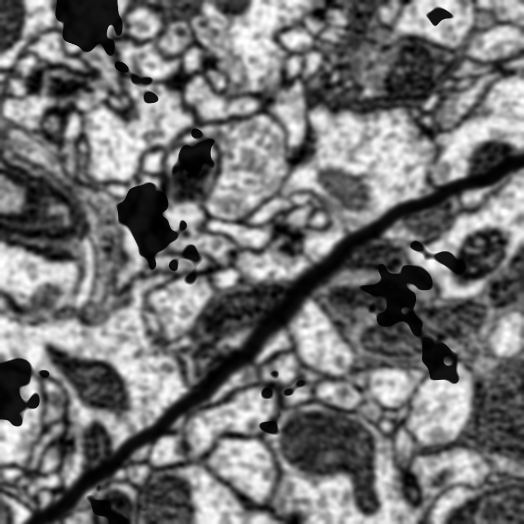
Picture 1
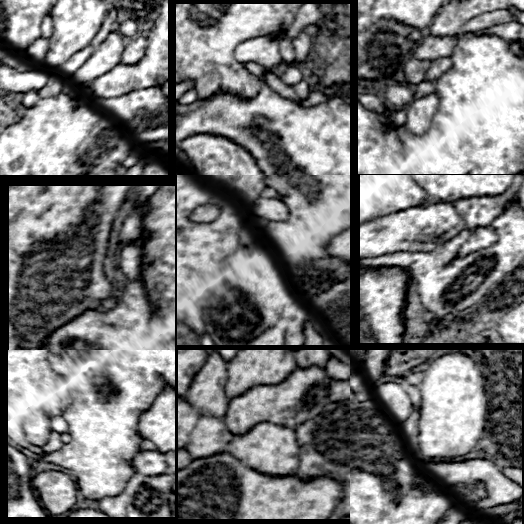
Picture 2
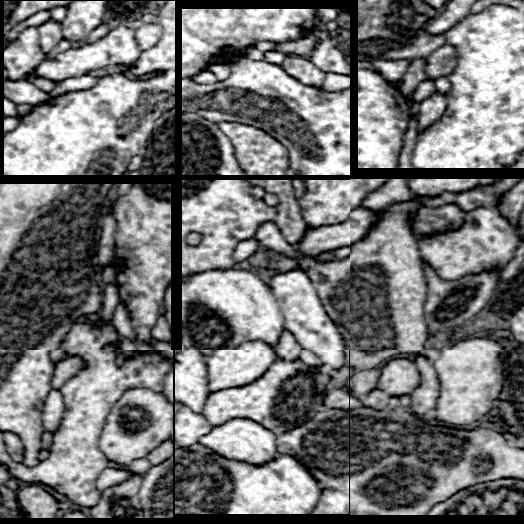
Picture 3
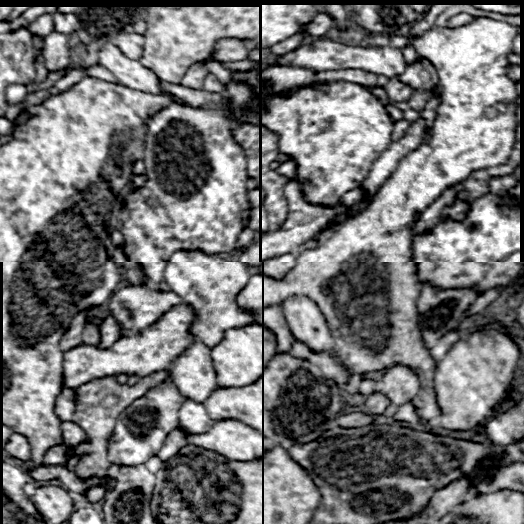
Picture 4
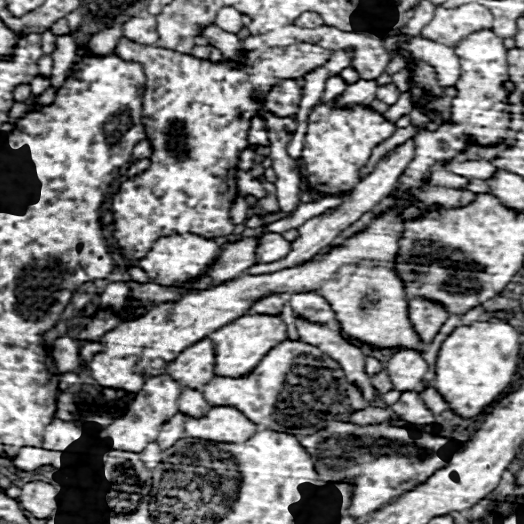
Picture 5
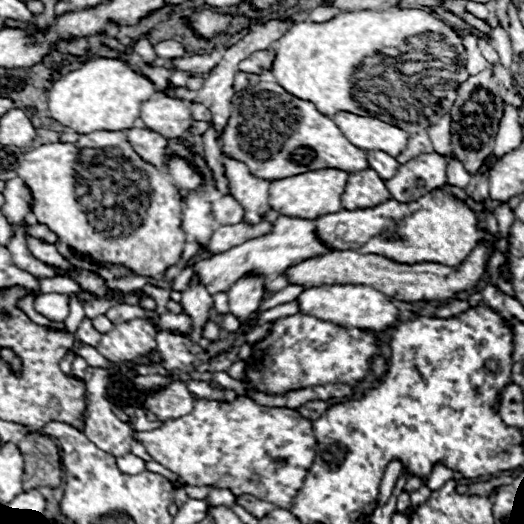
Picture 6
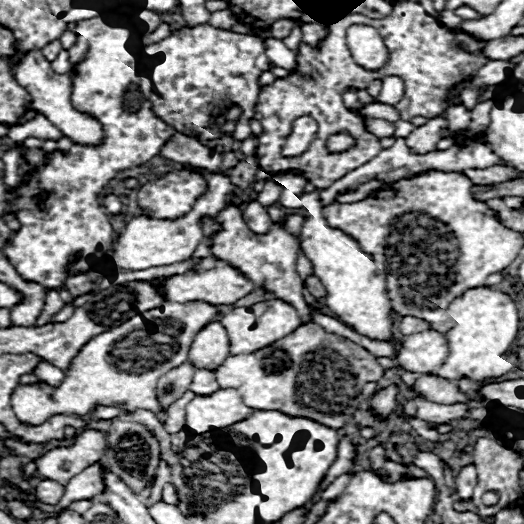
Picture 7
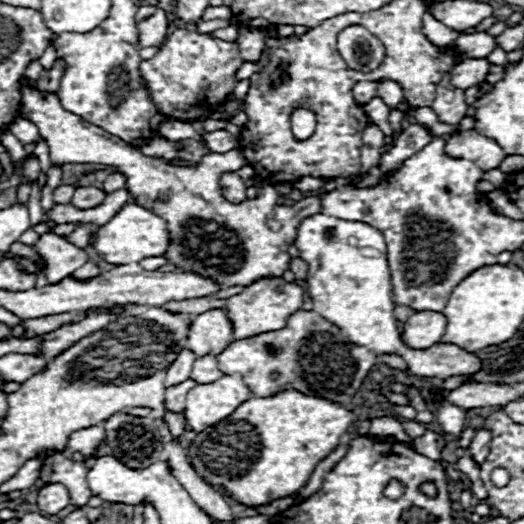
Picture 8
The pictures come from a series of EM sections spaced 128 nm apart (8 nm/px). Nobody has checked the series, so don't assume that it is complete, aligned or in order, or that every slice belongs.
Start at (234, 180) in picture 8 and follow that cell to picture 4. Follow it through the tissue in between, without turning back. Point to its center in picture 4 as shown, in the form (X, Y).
(277, 265)

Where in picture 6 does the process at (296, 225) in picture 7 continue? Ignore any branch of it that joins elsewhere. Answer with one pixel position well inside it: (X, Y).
(288, 242)

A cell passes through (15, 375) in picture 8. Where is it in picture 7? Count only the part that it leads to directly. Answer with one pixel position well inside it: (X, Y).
(50, 373)

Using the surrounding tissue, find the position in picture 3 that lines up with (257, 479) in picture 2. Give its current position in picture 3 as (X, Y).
(240, 484)

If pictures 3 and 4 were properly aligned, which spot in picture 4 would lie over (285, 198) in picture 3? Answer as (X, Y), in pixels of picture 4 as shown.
(279, 194)

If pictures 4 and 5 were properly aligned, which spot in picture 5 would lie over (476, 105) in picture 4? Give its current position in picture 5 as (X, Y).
(483, 98)

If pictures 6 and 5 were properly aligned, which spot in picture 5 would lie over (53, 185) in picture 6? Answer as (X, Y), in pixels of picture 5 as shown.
(489, 243)

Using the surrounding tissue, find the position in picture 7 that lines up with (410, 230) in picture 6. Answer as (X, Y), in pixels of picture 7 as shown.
(150, 348)

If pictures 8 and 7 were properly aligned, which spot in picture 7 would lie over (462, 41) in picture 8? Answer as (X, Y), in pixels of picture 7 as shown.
(468, 48)

